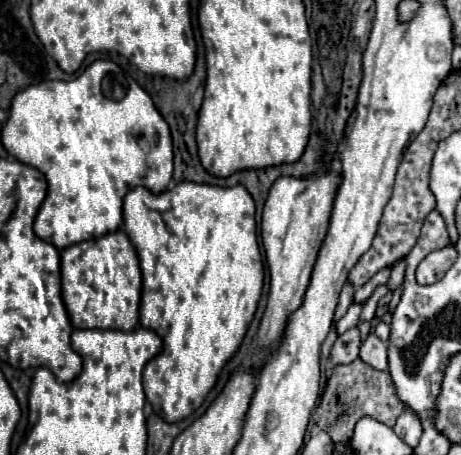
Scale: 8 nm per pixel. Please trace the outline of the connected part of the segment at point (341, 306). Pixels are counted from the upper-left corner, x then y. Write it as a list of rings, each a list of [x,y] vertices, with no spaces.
[[[346,282],[340,292],[338,304],[335,310],[334,321],[337,322],[347,312],[354,300],[354,287],[350,282]]]

